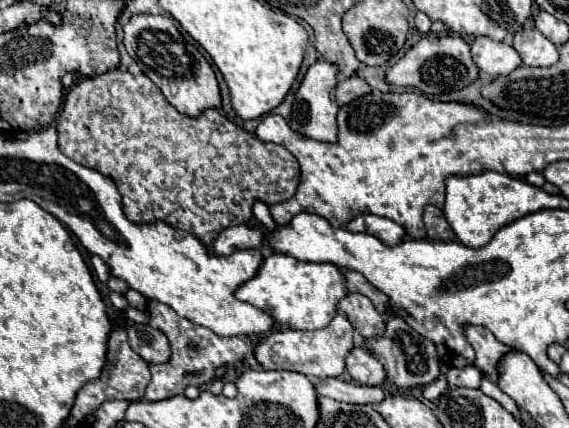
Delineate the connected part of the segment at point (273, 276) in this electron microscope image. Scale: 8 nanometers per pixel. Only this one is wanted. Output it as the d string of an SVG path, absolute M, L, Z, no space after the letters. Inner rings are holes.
M266 246L256 276L234 290L238 300L266 310L276 324L292 330L316 330L328 326L336 316L336 304L344 294L344 276L338 272L338 266L298 262L296 258L290 258L290 254L274 254L270 246Z

